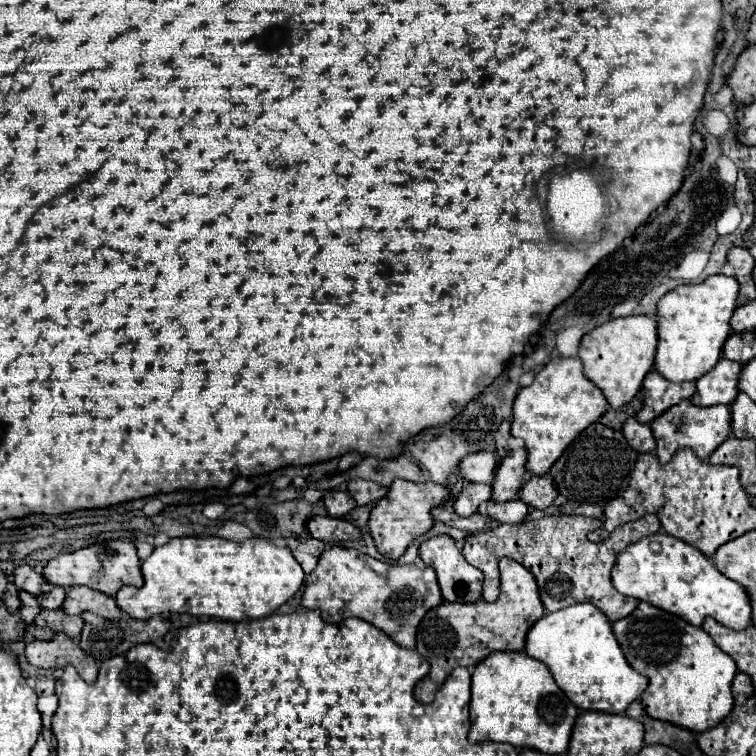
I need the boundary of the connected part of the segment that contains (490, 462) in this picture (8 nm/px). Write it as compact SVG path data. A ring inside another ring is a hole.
M496 451L474 453L460 463L460 475L472 483L492 483L496 465L498 465Z

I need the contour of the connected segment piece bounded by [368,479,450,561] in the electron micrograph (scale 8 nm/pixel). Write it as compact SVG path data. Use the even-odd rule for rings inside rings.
M396 479L386 497L378 501L378 505L372 509L370 513L370 521L368 521L368 527L370 527L370 535L374 537L376 541L376 549L388 557L388 559L398 559L406 547L420 535L424 535L432 525L432 507L440 505L442 501L446 501L450 497L450 489L446 489L444 485L436 485L432 481L426 481L426 483L412 483L412 481L404 481L404 479Z

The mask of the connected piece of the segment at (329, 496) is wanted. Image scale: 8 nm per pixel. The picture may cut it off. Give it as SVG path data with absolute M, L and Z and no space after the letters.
M328 491L322 501L326 505L328 515L332 517L344 517L348 511L356 507L356 501L346 491Z

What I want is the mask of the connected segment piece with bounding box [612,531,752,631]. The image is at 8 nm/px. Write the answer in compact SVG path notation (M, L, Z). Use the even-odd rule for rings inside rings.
M662 531L628 545L618 555L612 571L612 583L622 595L652 603L692 625L702 625L706 617L714 617L724 627L736 631L750 625L752 607L744 587L722 575L702 551L696 551L696 547ZM650 541L658 541L662 545L660 553L650 551Z

